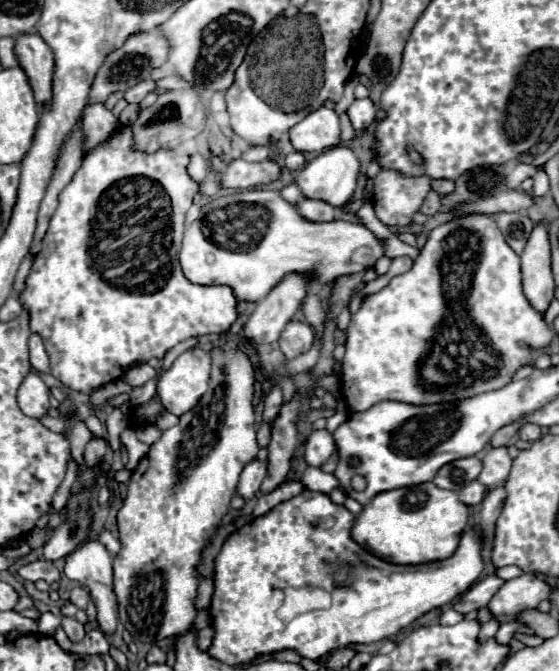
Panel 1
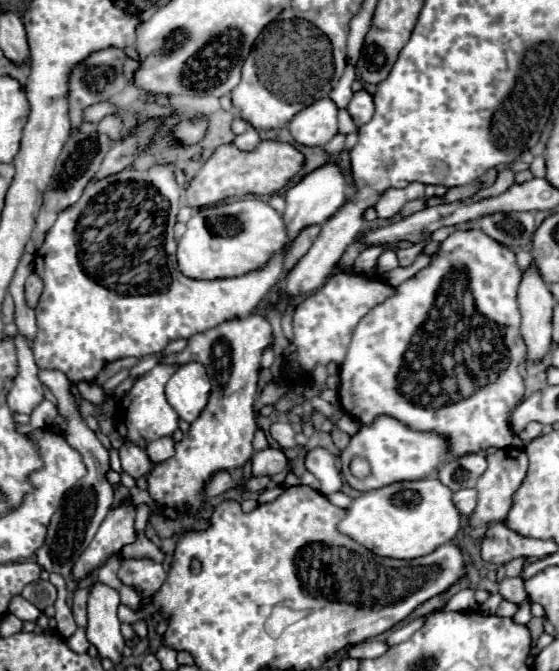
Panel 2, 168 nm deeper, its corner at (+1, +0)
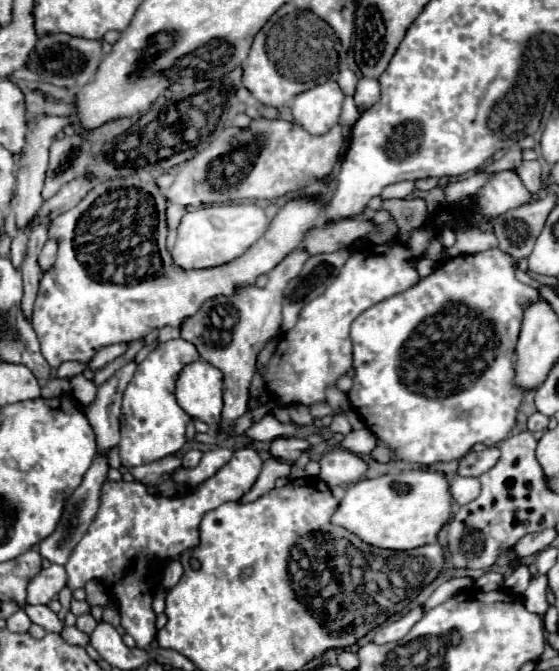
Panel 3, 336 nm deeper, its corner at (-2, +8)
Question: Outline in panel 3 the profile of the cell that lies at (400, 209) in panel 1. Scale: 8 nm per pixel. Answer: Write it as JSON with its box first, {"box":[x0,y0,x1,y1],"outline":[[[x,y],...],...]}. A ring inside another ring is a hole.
{"box":[381,182,415,200],"outline":[[[397,182],[397,184],[391,184],[387,186],[383,192],[381,192],[381,198],[383,200],[391,200],[391,198],[407,198],[411,192],[415,190],[415,182]]]}

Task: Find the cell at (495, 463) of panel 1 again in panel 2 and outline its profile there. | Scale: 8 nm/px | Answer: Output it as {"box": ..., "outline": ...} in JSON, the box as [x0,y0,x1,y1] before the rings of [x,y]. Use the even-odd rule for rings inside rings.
{"box":[468,446,528,544],"outline":[[[512,446],[502,448],[502,450],[496,450],[494,454],[486,456],[486,460],[488,460],[488,468],[476,484],[478,502],[468,518],[468,530],[470,530],[470,538],[474,540],[474,544],[482,544],[490,524],[494,524],[494,522],[504,524],[506,522],[508,512],[512,508],[514,492],[522,486],[522,480],[526,478],[526,470],[528,470],[528,456],[522,448],[512,448]]]}

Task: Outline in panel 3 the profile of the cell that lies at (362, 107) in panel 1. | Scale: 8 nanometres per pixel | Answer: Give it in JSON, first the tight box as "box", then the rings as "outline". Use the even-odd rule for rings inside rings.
{"box":[355,78,379,112],"outline":[[[361,78],[355,90],[355,104],[359,112],[365,112],[379,100],[379,82],[373,78]]]}

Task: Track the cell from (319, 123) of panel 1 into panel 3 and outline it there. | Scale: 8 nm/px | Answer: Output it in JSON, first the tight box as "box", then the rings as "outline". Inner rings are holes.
{"box":[291,80,345,134],"outline":[[[329,80],[299,94],[291,102],[291,112],[297,124],[305,128],[309,134],[325,134],[333,124],[339,122],[341,106],[345,94],[337,86],[337,82]]]}

